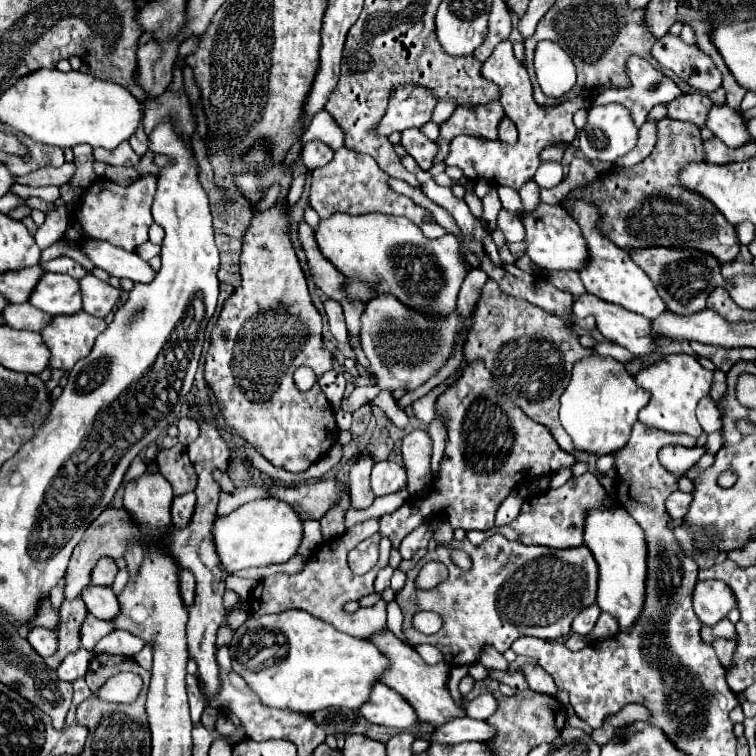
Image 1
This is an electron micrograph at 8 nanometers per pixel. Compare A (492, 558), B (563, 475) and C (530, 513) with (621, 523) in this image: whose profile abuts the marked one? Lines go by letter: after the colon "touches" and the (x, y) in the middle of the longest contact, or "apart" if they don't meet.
A: touches (597, 570)
B: apart
C: touches (584, 519)

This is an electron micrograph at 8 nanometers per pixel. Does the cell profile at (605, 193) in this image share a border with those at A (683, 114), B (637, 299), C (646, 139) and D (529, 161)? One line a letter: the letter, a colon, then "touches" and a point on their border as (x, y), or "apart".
A: touches (684, 121)
B: touches (598, 223)
C: touches (646, 157)
D: apart

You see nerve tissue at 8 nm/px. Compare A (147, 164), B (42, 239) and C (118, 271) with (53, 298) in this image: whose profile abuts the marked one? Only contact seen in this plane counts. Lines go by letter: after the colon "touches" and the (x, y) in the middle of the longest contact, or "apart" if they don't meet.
A: apart
B: apart
C: apart

